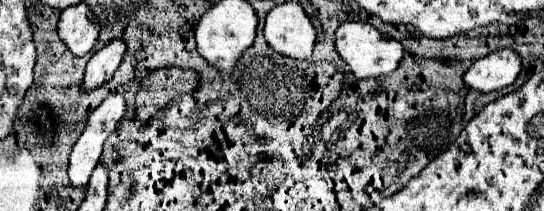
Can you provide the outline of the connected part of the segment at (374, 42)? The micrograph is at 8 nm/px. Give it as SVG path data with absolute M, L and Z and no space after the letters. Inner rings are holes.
M350 21L350 23L342 23L336 31L336 49L340 53L340 57L350 65L350 69L354 71L354 75L358 79L366 79L366 77L380 77L380 75L390 75L392 71L396 71L398 63L404 57L404 47L400 41L396 39L388 39L384 37L378 29L374 29L370 23L366 21Z

